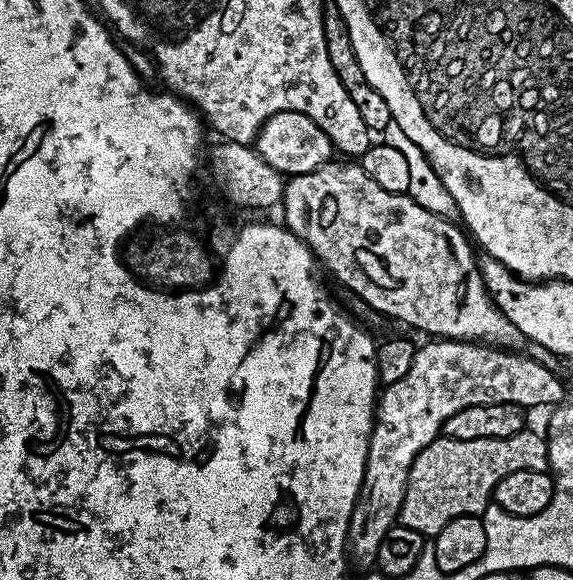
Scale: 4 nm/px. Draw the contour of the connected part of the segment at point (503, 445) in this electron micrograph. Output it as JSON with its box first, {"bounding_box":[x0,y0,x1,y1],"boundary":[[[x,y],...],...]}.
{"bounding_box":[404,430,549,538],"boundary":[[[531,430],[510,438],[438,438],[430,442],[410,466],[404,495],[406,525],[425,538],[435,538],[446,522],[463,516],[480,516],[486,511],[493,503],[495,488],[508,474],[515,471],[547,472],[549,468],[547,439]]]}

